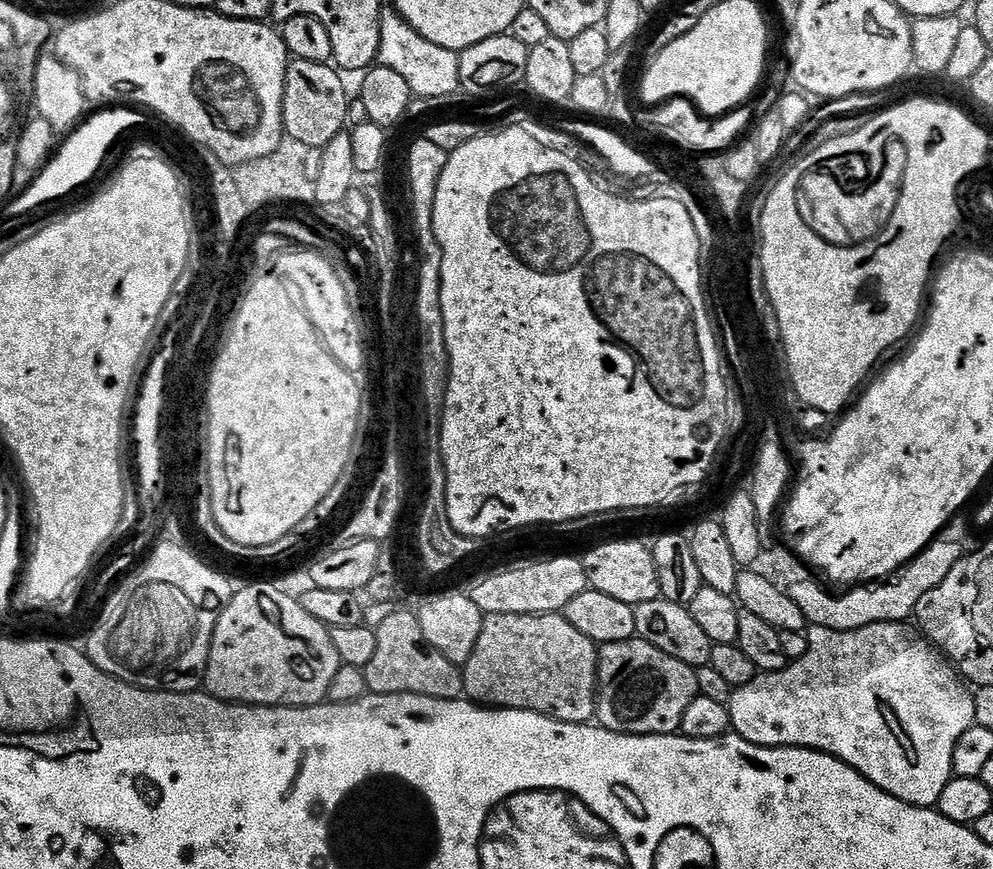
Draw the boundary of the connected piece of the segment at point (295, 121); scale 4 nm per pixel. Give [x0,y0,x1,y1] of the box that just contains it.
[284,59,350,150]

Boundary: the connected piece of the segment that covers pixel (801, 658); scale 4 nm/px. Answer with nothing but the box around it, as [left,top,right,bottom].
[728,622,976,808]

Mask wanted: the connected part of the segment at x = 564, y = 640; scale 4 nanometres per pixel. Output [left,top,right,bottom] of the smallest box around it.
[462,614,600,724]

